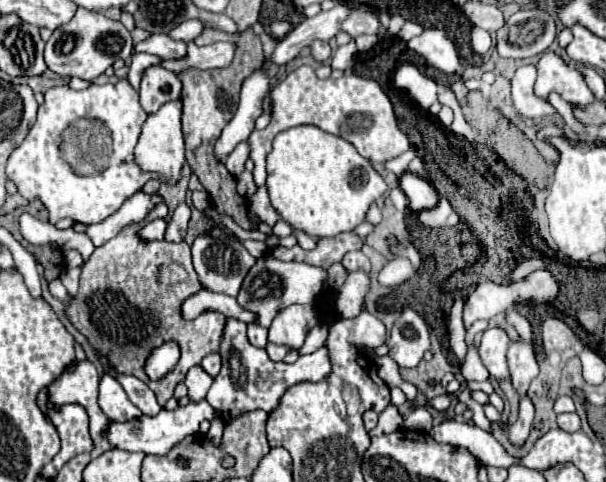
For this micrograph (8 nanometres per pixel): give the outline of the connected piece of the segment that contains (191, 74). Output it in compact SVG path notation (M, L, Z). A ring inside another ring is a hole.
M204 26L202 34L194 42L198 46L204 46L204 44L212 44L218 40L228 40L236 44L236 56L228 68L220 68L220 70L188 68L178 74L182 82L182 132L186 140L186 162L190 164L192 172L198 176L200 184L210 194L210 204L216 208L216 212L224 216L232 216L234 222L242 228L250 228L248 214L246 214L246 200L238 196L236 192L236 178L226 170L222 162L214 160L212 148L222 128L232 120L238 108L238 94L240 94L240 86L244 78L250 76L250 72L254 72L264 62L264 52L262 52L262 42L252 32L252 28L246 28L244 32L228 34L228 32Z

